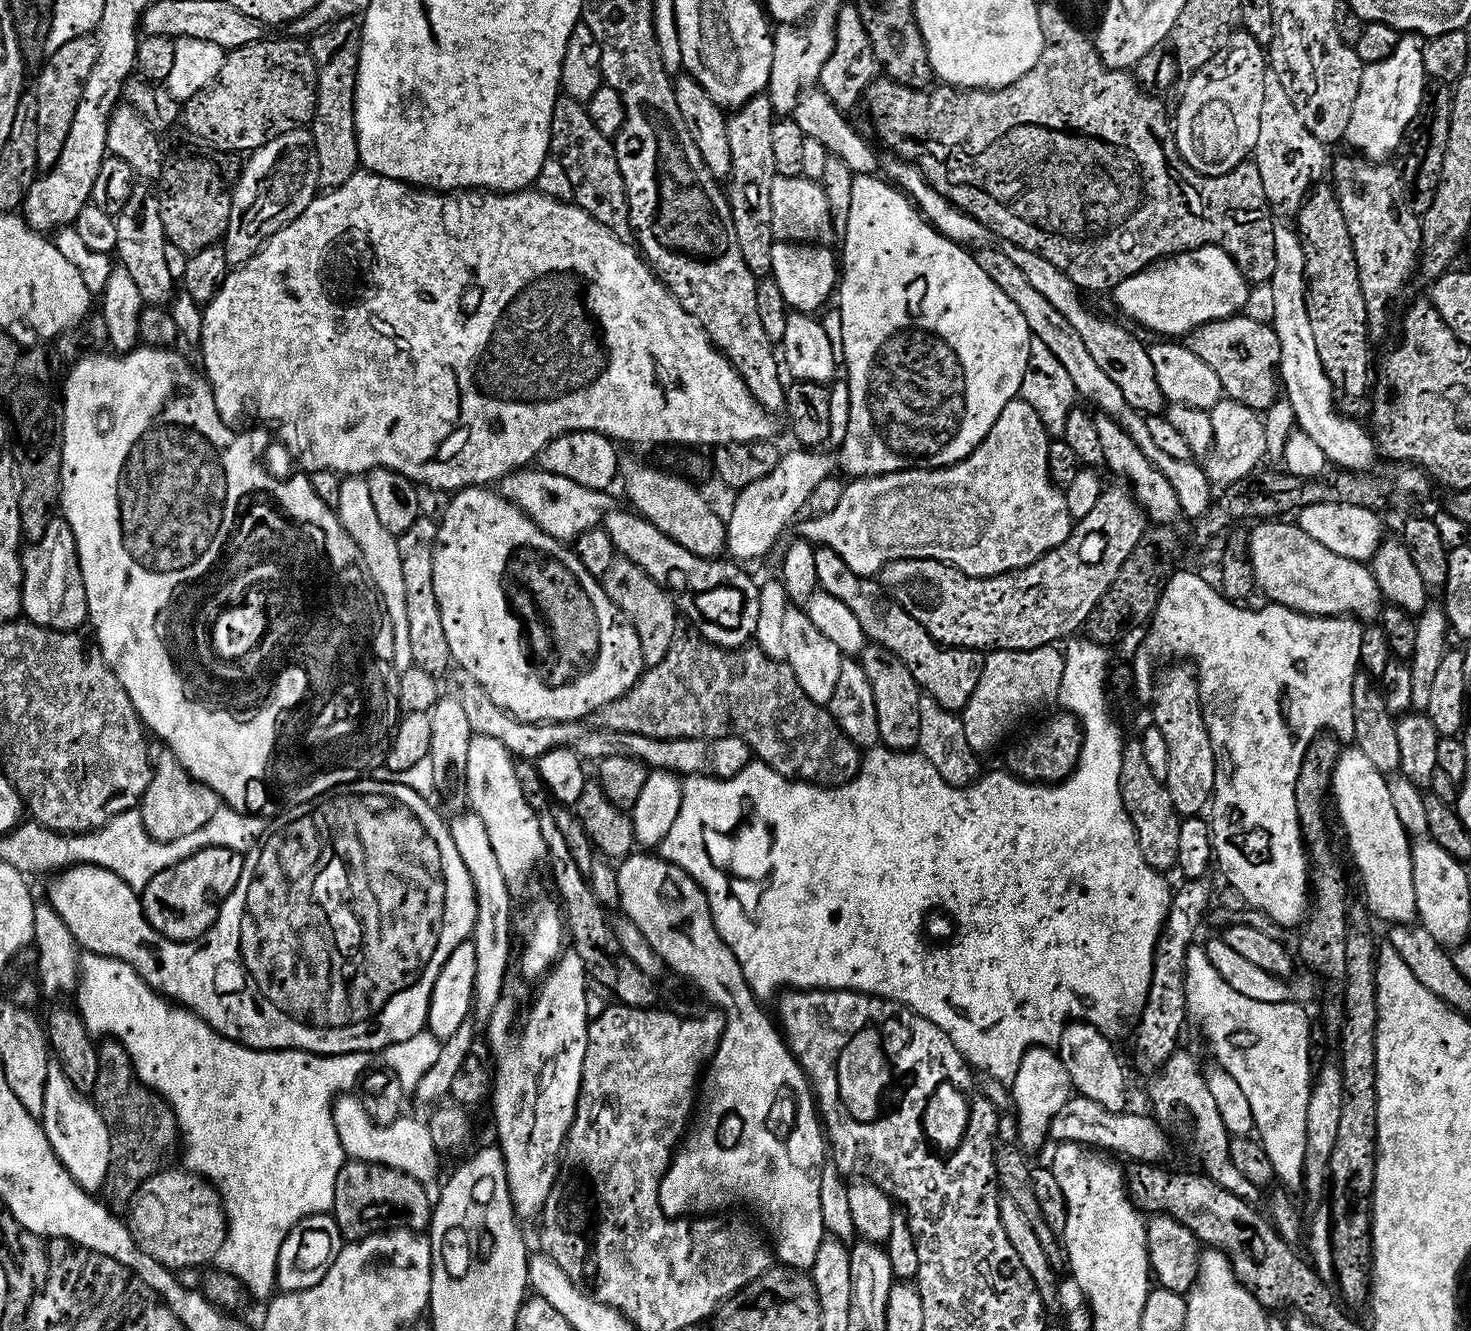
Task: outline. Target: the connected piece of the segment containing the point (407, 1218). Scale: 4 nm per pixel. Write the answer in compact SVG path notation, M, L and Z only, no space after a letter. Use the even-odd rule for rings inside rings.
M362 1160L345 1163L338 1174L334 1209L345 1241L365 1240L367 1236L383 1233L395 1225L392 1224L395 1220L400 1223L397 1225L407 1226L417 1234L427 1233L432 1227L434 1200L428 1197L424 1188L427 1187L421 1181L410 1178L410 1174L402 1174L382 1164L367 1164Z

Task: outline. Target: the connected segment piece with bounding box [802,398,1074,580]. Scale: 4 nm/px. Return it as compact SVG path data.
M1017 398L1009 402L1006 410L998 418L994 430L985 438L983 442L960 464L951 464L948 468L925 468L917 466L905 468L903 472L891 472L885 476L862 476L853 479L847 485L842 494L842 502L834 506L834 510L825 516L816 516L805 526L802 532L803 539L816 546L823 546L834 550L846 562L854 574L869 578L879 577L884 567L891 560L902 560L911 558L914 560L941 560L952 568L958 569L962 574L973 576L974 578L986 579L988 576L1001 576L1007 572L1013 572L1019 568L1030 566L1034 562L1042 559L1047 552L1052 552L1058 546L1062 546L1070 538L1074 527L1074 521L1068 509L1068 497L1061 489L1057 488L1052 482L1052 475L1048 469L1048 445L1050 437L1047 430L1042 426L1042 418L1034 414L1034 406L1030 406L1022 398Z

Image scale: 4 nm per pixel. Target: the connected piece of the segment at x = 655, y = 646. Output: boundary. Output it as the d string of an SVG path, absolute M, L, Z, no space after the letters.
M617 555L616 561L602 577L606 594L626 614L642 642L644 663L651 666L660 664L670 654L670 646L676 633L678 609L675 599L668 589L663 588L642 566L630 562L625 556Z

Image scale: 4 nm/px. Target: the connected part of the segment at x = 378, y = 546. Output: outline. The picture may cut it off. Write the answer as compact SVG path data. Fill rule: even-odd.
M344 476L342 491L338 498L338 506L334 509L339 516L346 534L358 542L362 554L366 558L366 566L372 575L372 581L380 589L381 597L385 601L404 599L404 579L402 578L402 554L397 536L390 534L386 526L382 526L378 514L374 510L374 502L370 498L370 486L364 476Z

